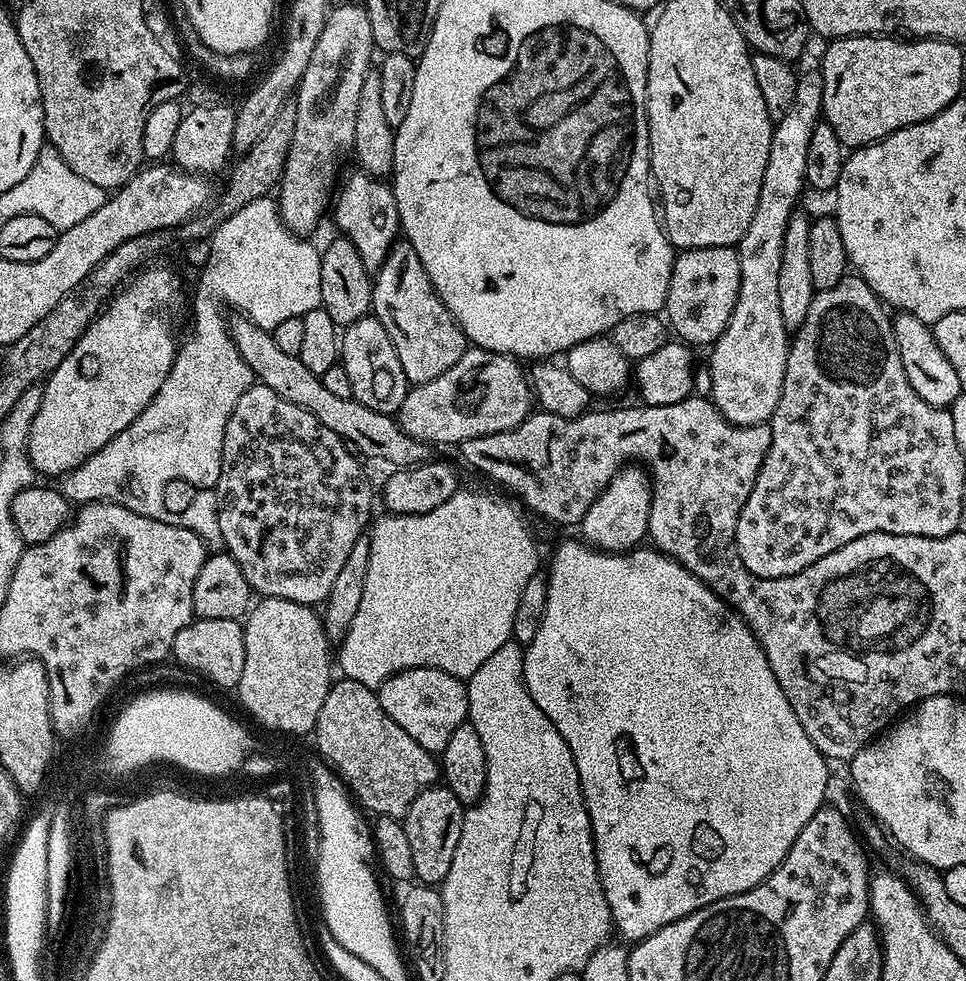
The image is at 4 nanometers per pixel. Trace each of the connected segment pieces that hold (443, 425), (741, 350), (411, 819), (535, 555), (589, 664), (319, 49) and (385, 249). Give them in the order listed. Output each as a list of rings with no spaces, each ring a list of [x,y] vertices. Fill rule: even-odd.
[[[470,346],[462,354],[462,358],[458,358],[458,362],[450,366],[450,370],[446,370],[446,374],[438,374],[434,382],[409,387],[398,413],[400,429],[410,434],[410,438],[423,440],[429,446],[435,444],[459,446],[470,438],[514,430],[534,411],[534,389],[525,369],[524,372],[520,369],[520,364],[521,361],[517,357]]]
[[[819,71],[803,73],[794,94],[794,103],[790,110],[786,110],[786,118],[775,121],[758,206],[738,245],[740,289],[734,314],[730,314],[726,330],[711,345],[712,357],[706,361],[712,383],[712,403],[731,424],[741,424],[744,428],[768,424],[782,394],[790,347],[790,329],[782,322],[782,309],[778,307],[782,238],[786,238],[786,226],[797,211],[800,195],[806,192],[806,150],[810,147],[814,126],[821,123],[823,111],[823,75]]]
[[[447,786],[423,788],[410,802],[410,810],[402,818],[406,838],[410,838],[410,851],[414,853],[414,877],[429,886],[443,885],[450,874],[450,862],[454,862],[454,850],[462,835],[462,822],[466,806]]]
[[[457,490],[442,506],[426,514],[375,517],[368,536],[370,567],[362,602],[350,630],[338,644],[338,668],[347,679],[376,690],[395,672],[407,668],[437,668],[467,678],[498,646],[512,640],[518,598],[522,598],[526,582],[541,571],[540,552],[531,530],[516,520],[515,510],[506,501],[488,492],[464,491]]]
[[[575,539],[558,545],[552,552],[552,561],[549,564],[547,561],[548,593],[546,594],[546,610],[538,634],[534,634],[534,642],[530,642],[524,648],[524,681],[528,687],[530,698],[534,698],[538,710],[542,710],[542,714],[546,714],[546,718],[550,718],[550,722],[554,722],[558,734],[562,734],[562,738],[566,738],[566,746],[570,746],[570,754],[574,754],[582,794],[586,802],[586,810],[590,814],[590,822],[592,823],[592,837],[596,847],[598,874],[602,882],[602,890],[606,894],[606,902],[610,906],[612,922],[617,933],[621,932],[628,939],[628,942],[635,942],[645,940],[662,926],[666,926],[670,922],[678,922],[708,904],[718,902],[722,898],[730,898],[734,894],[742,894],[746,890],[761,884],[784,861],[790,846],[794,846],[794,838],[798,838],[798,834],[802,834],[802,826],[806,826],[806,822],[810,822],[810,818],[814,818],[814,814],[819,808],[825,807],[824,795],[828,792],[828,767],[830,767],[830,764],[814,746],[814,742],[810,742],[806,730],[802,730],[802,722],[798,722],[798,714],[794,714],[790,702],[786,702],[786,694],[782,694],[782,686],[778,686],[778,678],[774,678],[774,670],[770,670],[770,662],[766,662],[766,654],[754,638],[752,631],[748,629],[748,624],[725,600],[718,598],[718,594],[714,594],[712,588],[709,588],[694,574],[690,574],[690,570],[683,568],[676,560],[671,560],[663,552],[656,551],[655,547],[641,546],[632,549],[631,552],[613,554],[611,552],[599,552],[597,548],[588,547],[583,539]]]
[[[360,2],[340,4],[337,8],[335,5],[322,26],[322,34],[318,34],[318,42],[314,42],[310,62],[294,93],[294,138],[278,185],[280,221],[296,236],[311,237],[324,211],[329,211],[332,179],[340,168],[340,159],[353,151],[358,97],[362,94],[362,82],[366,82],[366,74],[373,67],[372,52],[368,9]]]
[[[354,172],[353,176],[345,178],[340,193],[339,188],[335,193],[336,224],[340,227],[339,235],[347,236],[350,242],[354,242],[358,258],[362,258],[362,266],[366,266],[369,274],[374,274],[386,262],[392,245],[397,243],[401,235],[400,215],[391,183],[385,182],[379,176],[371,176],[368,172]]]

